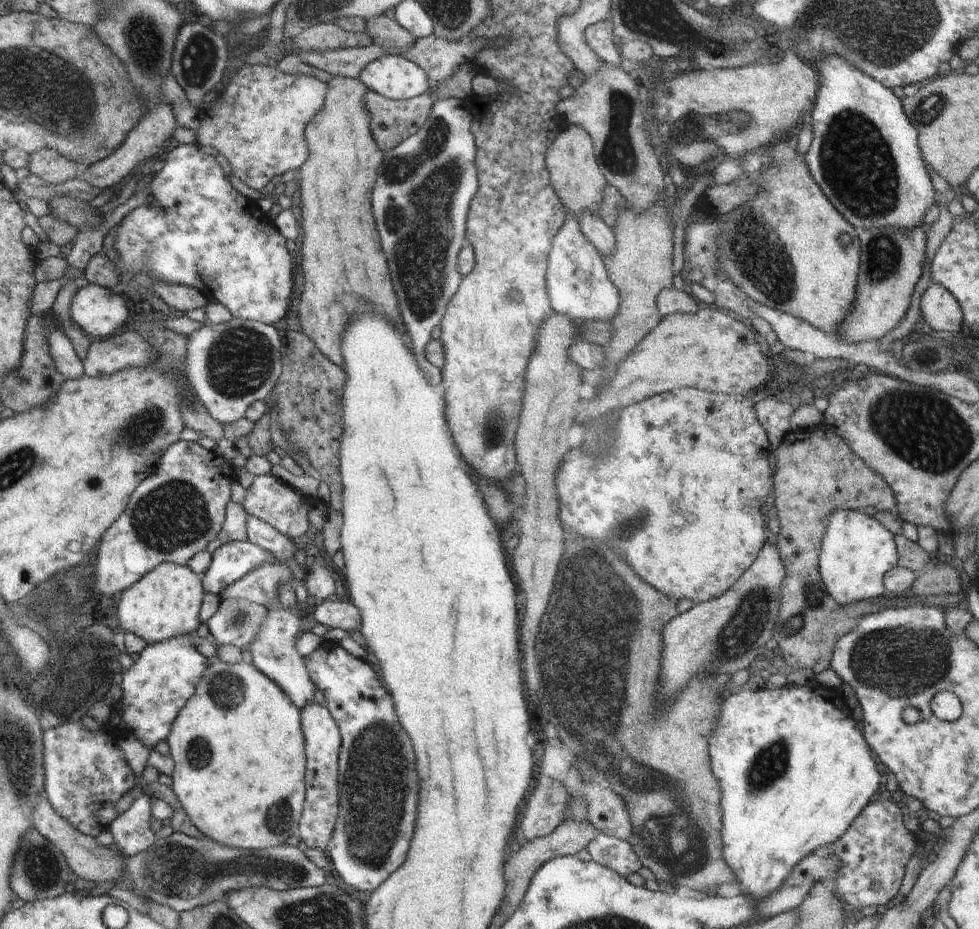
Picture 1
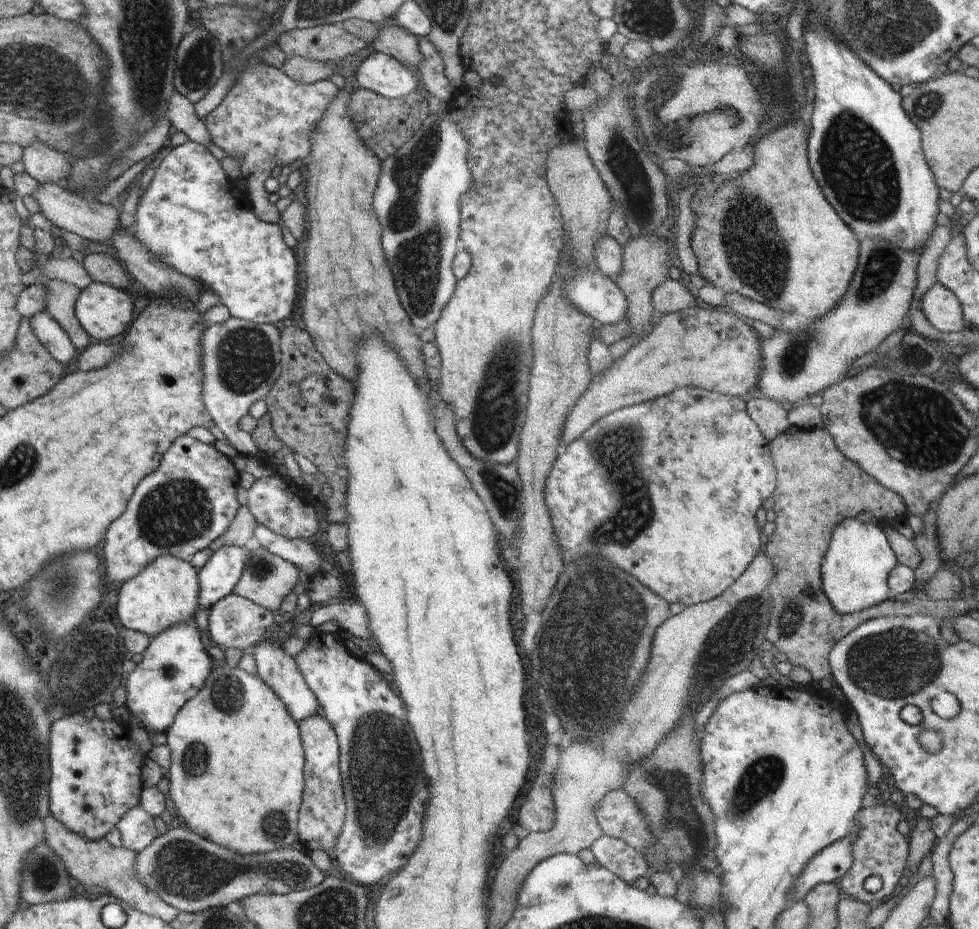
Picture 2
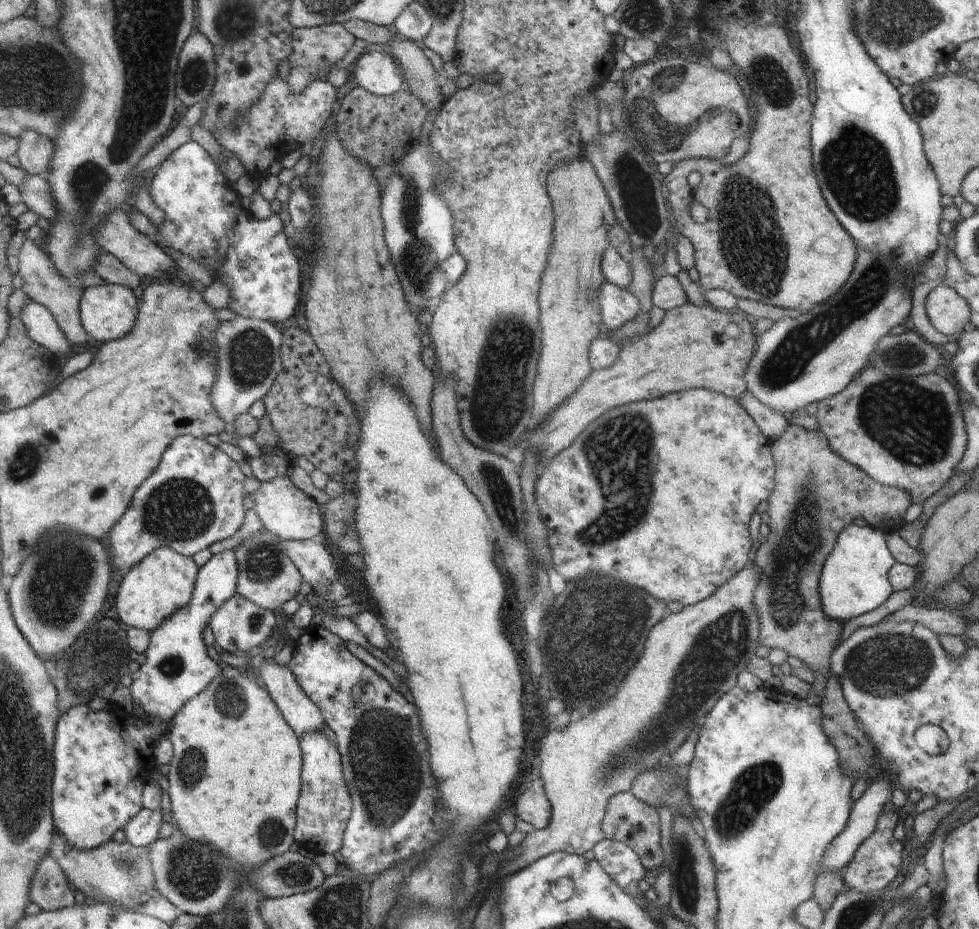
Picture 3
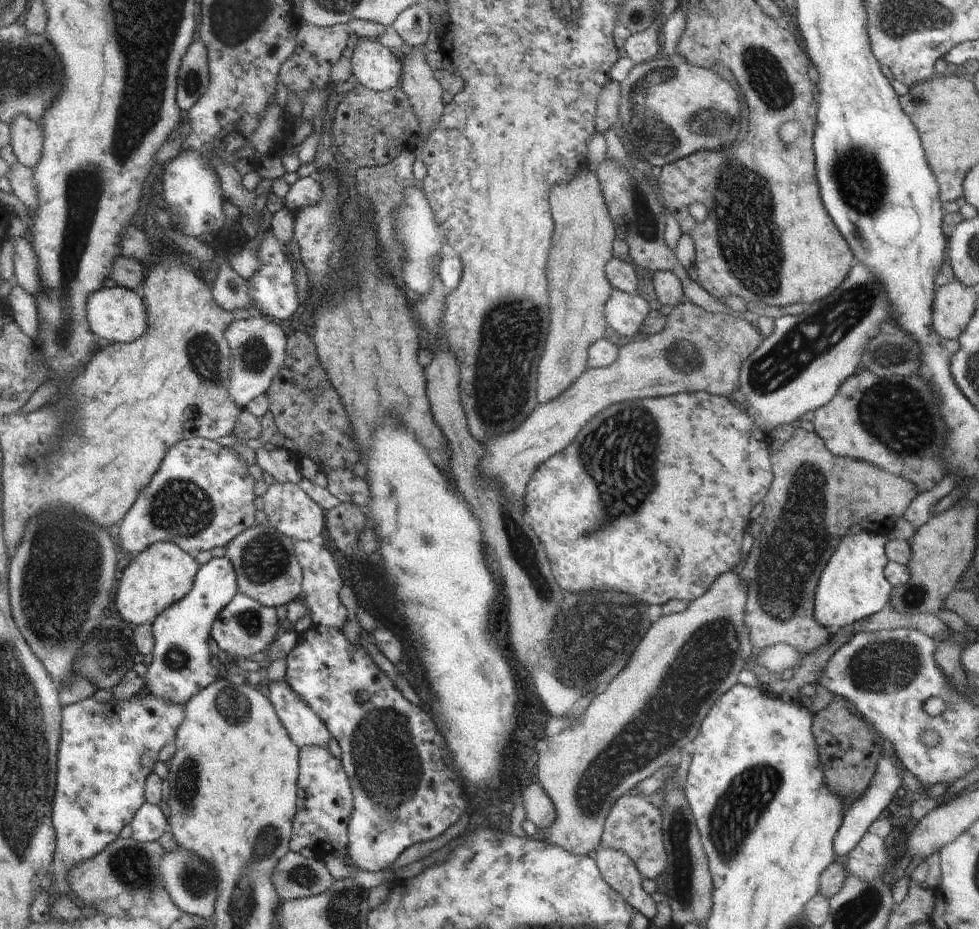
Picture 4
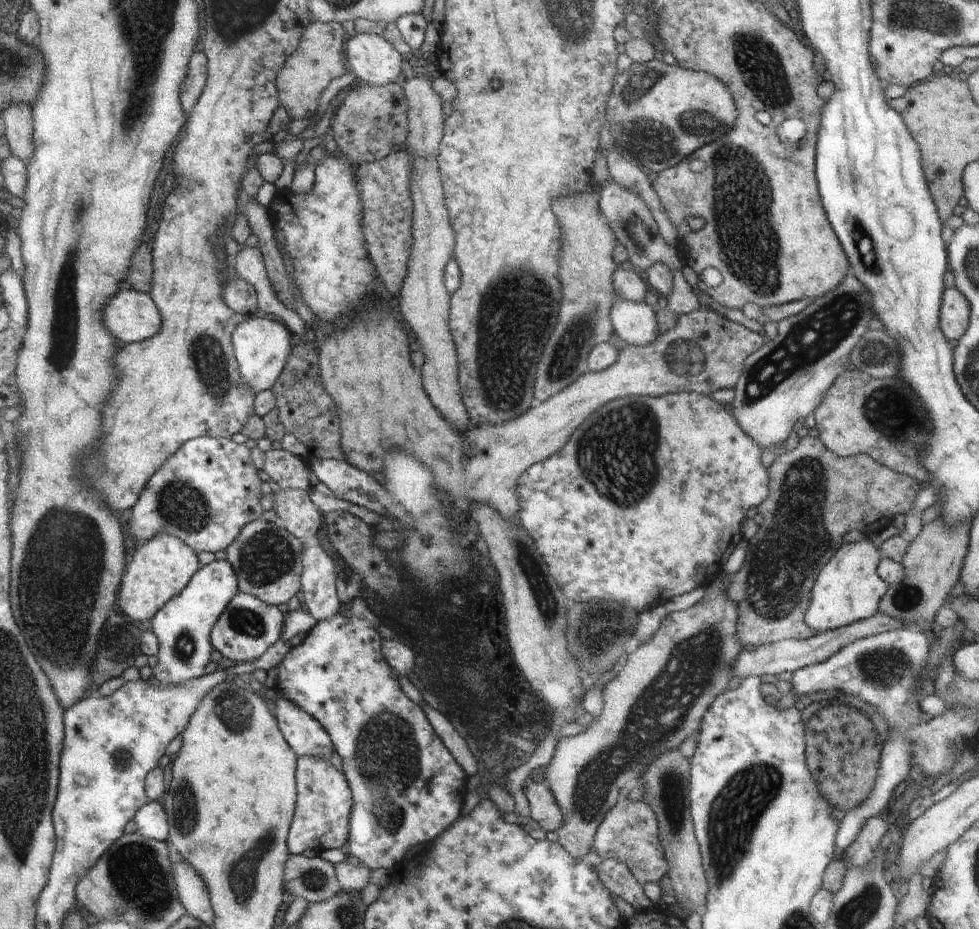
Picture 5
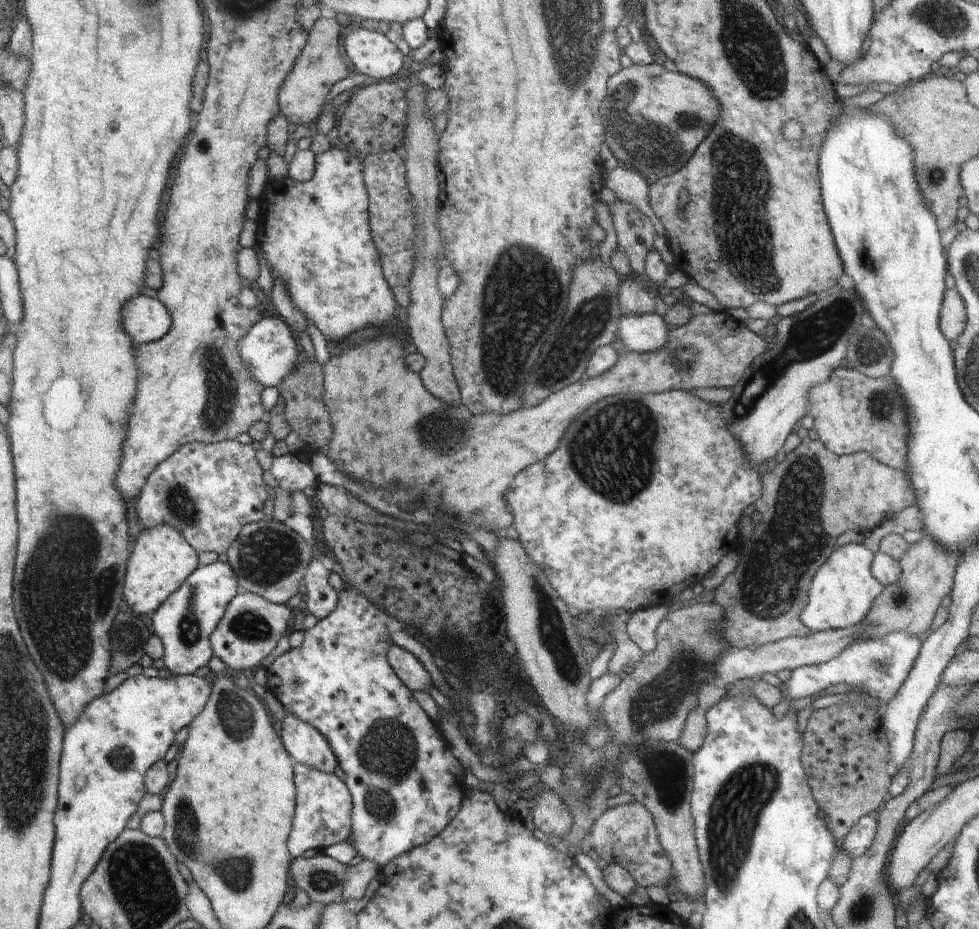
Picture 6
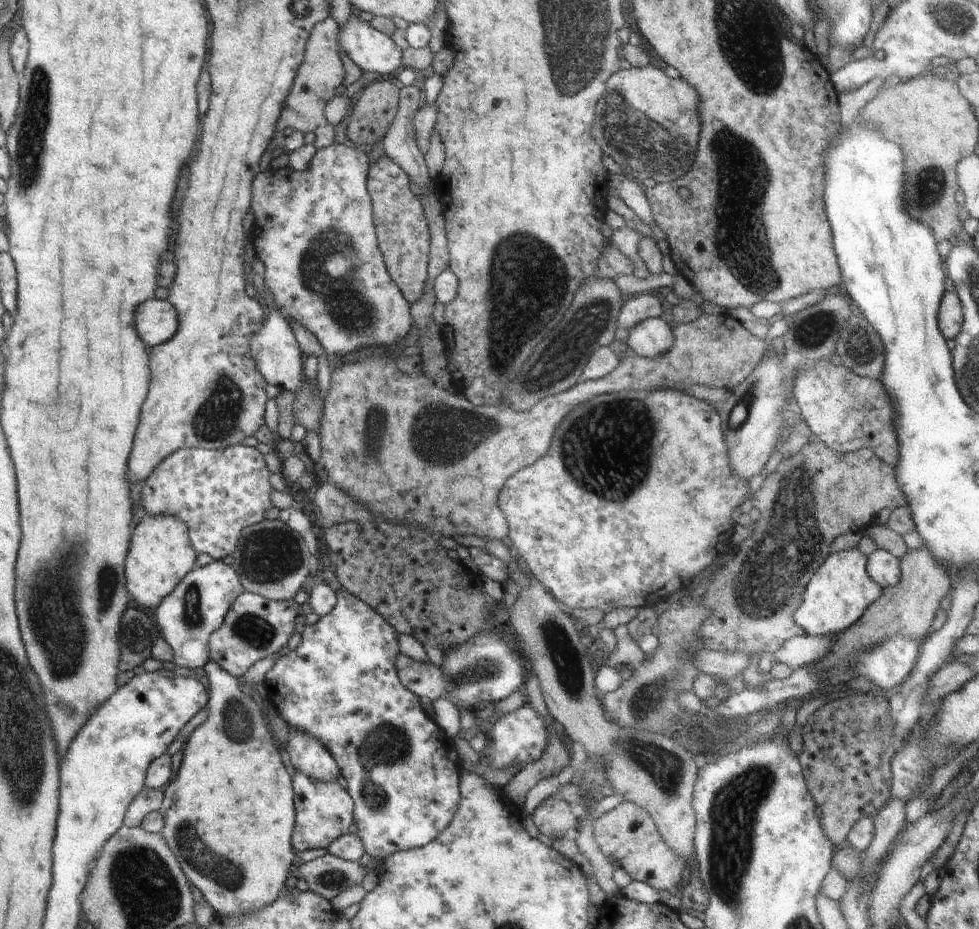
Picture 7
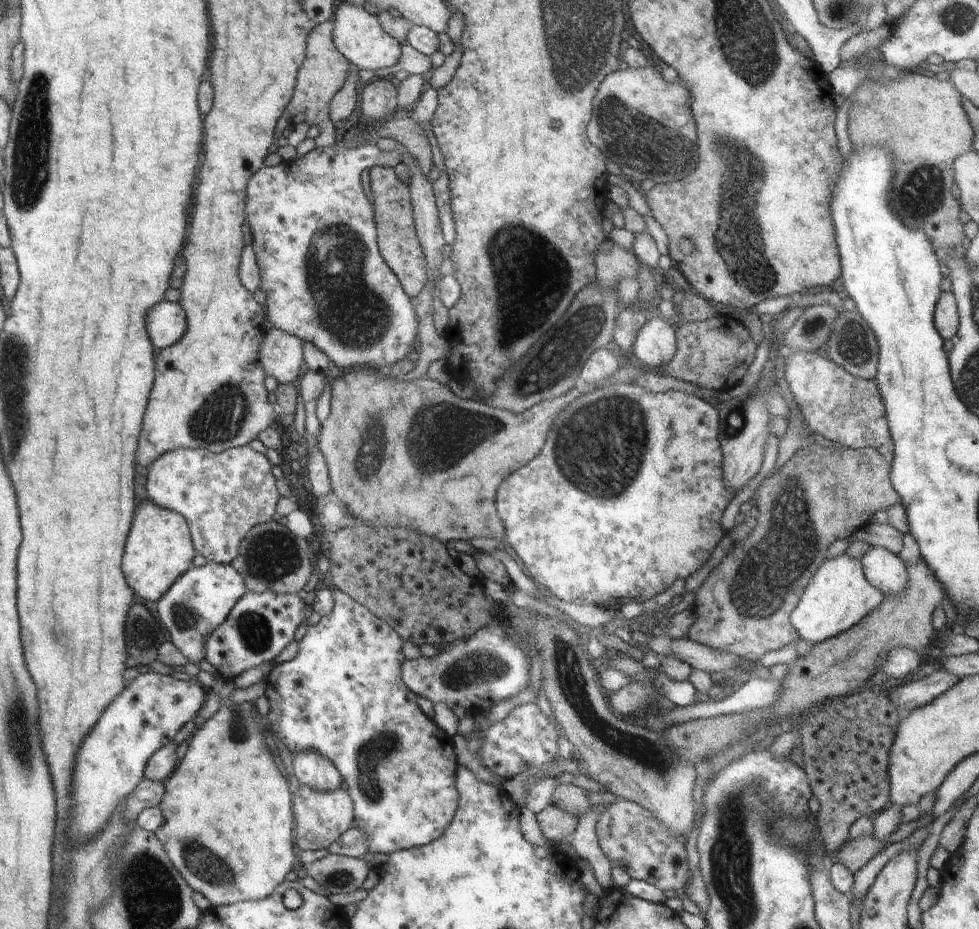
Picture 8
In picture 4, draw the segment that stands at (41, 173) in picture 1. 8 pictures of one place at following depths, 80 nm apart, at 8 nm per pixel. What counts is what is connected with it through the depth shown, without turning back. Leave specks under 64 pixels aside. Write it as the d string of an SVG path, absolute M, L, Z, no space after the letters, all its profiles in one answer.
M18 115L9 124L9 144L19 163L33 169L40 163L44 148L44 132L28 115Z

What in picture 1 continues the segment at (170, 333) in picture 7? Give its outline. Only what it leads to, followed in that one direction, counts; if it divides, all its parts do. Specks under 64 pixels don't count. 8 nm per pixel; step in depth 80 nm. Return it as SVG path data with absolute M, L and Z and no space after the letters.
M88 283L72 297L69 315L90 336L106 339L124 326L128 308L126 300L112 289Z

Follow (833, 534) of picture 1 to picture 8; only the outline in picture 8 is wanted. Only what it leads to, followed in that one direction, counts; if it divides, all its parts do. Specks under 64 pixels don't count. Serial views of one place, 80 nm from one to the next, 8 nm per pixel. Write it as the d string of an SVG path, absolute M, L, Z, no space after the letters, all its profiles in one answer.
M847 554L826 558L806 585L797 607L791 612L791 623L803 641L811 645L821 643L847 631L876 610L883 597L879 589L868 582L860 560Z

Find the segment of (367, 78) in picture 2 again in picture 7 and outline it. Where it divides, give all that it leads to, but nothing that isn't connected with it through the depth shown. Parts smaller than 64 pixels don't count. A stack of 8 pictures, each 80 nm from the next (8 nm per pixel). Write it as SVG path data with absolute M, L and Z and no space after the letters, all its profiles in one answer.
M349 16L346 24L339 27L339 48L348 55L348 58L364 72L378 72L382 76L390 76L402 64L403 50L392 41L392 38L374 29L368 21L360 17Z

